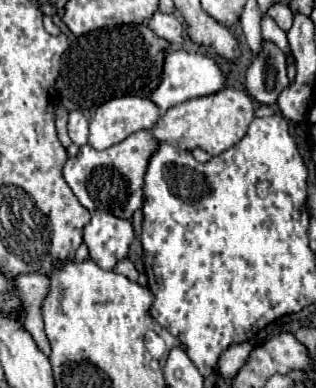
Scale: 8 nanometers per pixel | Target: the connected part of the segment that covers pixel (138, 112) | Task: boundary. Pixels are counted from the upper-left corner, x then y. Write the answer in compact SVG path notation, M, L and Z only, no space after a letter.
M122 96L102 104L90 122L90 146L110 148L134 132L150 130L160 116L158 106L148 98Z

